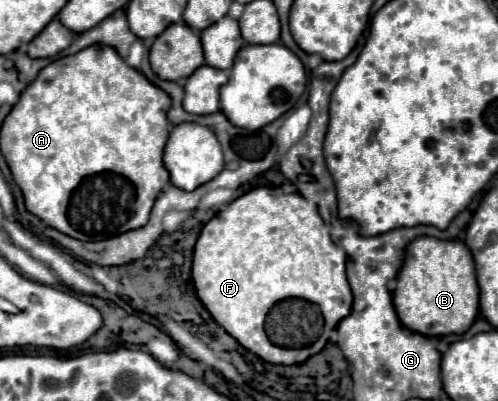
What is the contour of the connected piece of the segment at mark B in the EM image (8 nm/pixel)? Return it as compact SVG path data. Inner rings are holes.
M418 237L406 247L406 259L396 277L396 291L392 295L400 323L420 335L460 335L470 329L479 313L479 287L474 273L474 259L470 249L462 241L442 241L436 237Z

